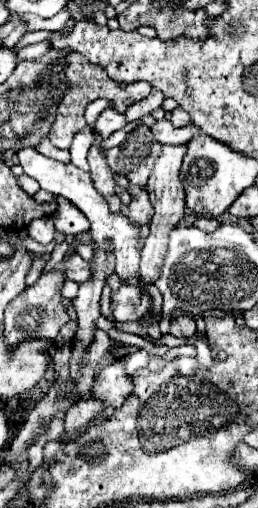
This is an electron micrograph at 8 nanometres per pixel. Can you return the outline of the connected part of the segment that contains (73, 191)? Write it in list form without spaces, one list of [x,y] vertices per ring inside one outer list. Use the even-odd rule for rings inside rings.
[[[24,146],[22,150],[18,150],[18,160],[20,166],[24,168],[24,172],[34,178],[42,190],[62,196],[68,202],[72,202],[90,222],[90,236],[94,244],[110,244],[112,242],[112,252],[116,256],[116,274],[126,280],[126,278],[138,278],[138,264],[140,264],[140,250],[136,248],[138,244],[138,228],[128,220],[128,216],[124,216],[122,212],[112,214],[108,204],[102,200],[102,196],[96,192],[96,188],[92,186],[92,178],[88,172],[76,168],[74,164],[64,164],[58,162],[54,158],[42,156],[34,146]],[[136,230],[136,232],[134,232]],[[132,256],[136,256],[136,270],[130,268],[130,260]]]

